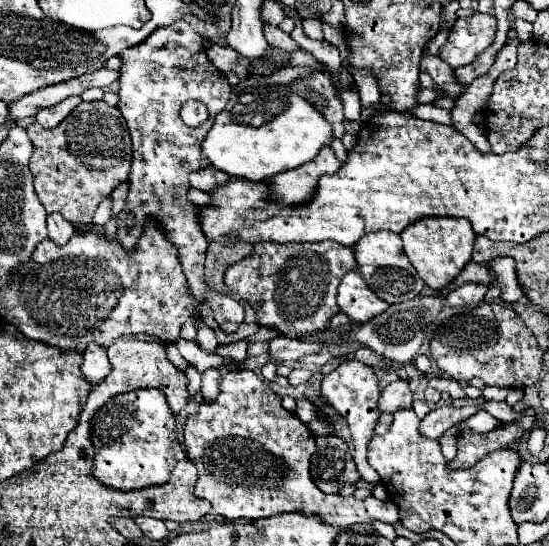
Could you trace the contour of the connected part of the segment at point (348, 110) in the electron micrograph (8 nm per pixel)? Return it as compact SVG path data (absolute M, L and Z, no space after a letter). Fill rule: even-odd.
M333 80L337 90L339 90L339 98L343 98L343 108L345 108L345 120L357 120L359 114L361 114L361 104L359 104L359 94L355 88L347 88L347 90L341 90L339 82Z

